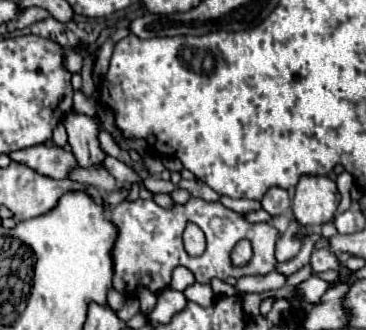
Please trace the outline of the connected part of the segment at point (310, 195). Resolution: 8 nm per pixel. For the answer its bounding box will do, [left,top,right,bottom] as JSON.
[292,176,340,226]

